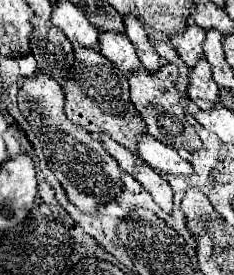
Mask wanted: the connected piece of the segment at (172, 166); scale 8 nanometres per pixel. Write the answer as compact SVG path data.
M142 133L138 143L136 143L136 151L140 155L140 159L144 159L152 169L160 171L160 173L172 173L172 175L190 175L192 173L192 165L188 161L184 161L172 147L160 143L158 139L150 137L148 133Z

